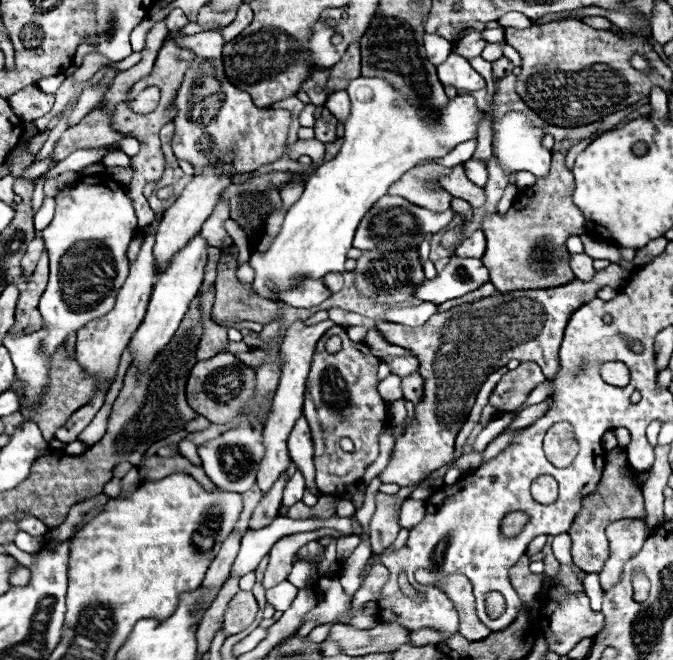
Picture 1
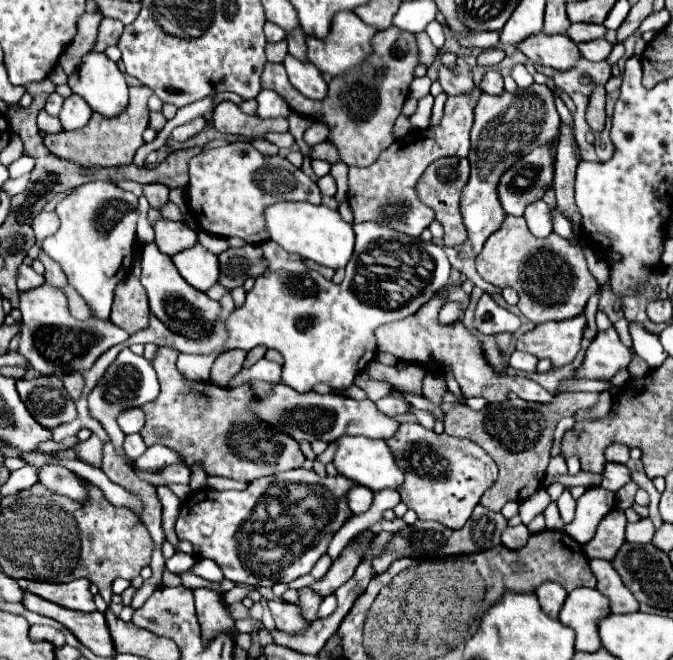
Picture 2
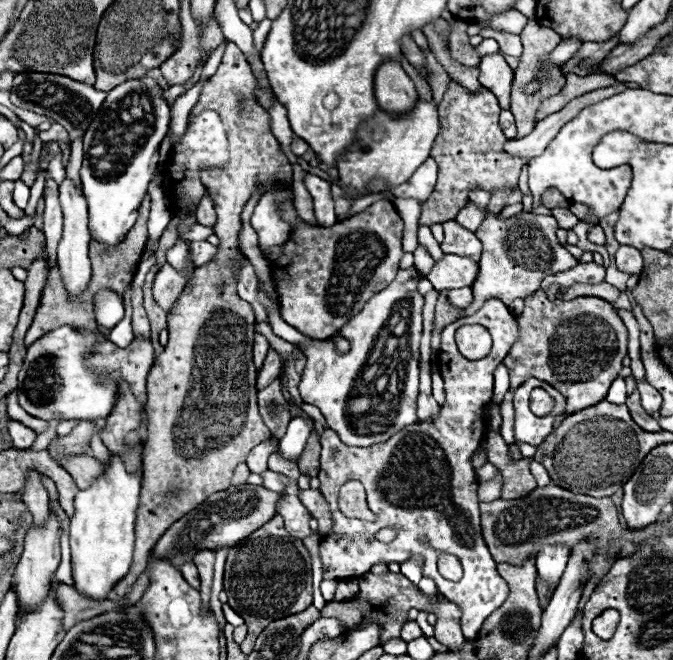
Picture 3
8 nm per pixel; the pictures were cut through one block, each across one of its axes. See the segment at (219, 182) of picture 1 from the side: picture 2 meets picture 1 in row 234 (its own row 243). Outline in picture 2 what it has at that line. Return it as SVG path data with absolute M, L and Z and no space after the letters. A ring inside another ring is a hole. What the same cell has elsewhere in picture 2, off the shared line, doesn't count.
M160 218L154 224L154 232L156 232L156 246L160 248L160 252L174 256L180 250L194 246L198 242L198 236L192 228L188 228L184 222L172 222L166 218Z

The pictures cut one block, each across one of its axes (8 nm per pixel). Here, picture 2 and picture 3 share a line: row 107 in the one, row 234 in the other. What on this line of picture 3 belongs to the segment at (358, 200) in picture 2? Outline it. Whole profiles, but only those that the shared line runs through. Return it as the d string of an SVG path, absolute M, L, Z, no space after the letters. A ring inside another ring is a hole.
M454 220L442 223L444 231L444 244L442 250L444 252L452 252L452 254L460 254L460 256L474 256L476 260L480 258L482 252L482 244L476 238L474 232L468 232L466 228L460 228Z

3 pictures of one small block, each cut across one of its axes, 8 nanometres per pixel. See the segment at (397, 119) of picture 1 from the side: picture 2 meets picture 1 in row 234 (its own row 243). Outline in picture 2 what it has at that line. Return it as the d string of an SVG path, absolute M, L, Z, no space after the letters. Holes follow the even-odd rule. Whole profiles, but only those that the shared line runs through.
M276 202L272 206L266 206L264 220L266 220L266 230L270 234L270 240L280 244L288 252L300 254L302 258L314 260L314 262L318 262L322 266L330 266L330 268L346 268L346 264L352 256L352 250L354 250L354 230L352 230L352 226L342 220L338 210L330 210L324 204L314 206L314 204L308 204L308 202Z

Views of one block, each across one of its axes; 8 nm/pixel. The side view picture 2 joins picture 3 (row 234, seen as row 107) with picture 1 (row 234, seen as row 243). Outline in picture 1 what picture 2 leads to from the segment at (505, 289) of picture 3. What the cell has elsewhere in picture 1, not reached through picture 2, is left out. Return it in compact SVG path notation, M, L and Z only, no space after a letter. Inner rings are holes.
M476 230L470 238L466 238L458 248L456 248L456 256L464 258L464 256L484 256L486 252L486 236L482 230Z

